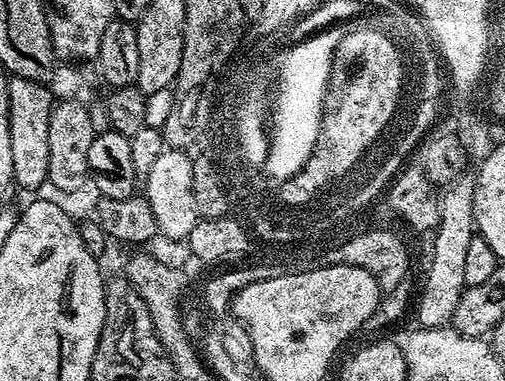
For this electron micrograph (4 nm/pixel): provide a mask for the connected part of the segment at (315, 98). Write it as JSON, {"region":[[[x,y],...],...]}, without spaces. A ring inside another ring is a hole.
{"region":[[[333,24],[296,41],[287,54],[291,58],[298,58],[297,64],[290,64],[287,60],[281,64],[281,76],[279,82],[277,78],[271,112],[273,122],[270,121],[269,124],[269,143],[263,167],[264,177],[267,176],[276,186],[282,186],[302,169],[316,145],[334,52],[347,31],[345,26],[341,26],[343,25]]]}

